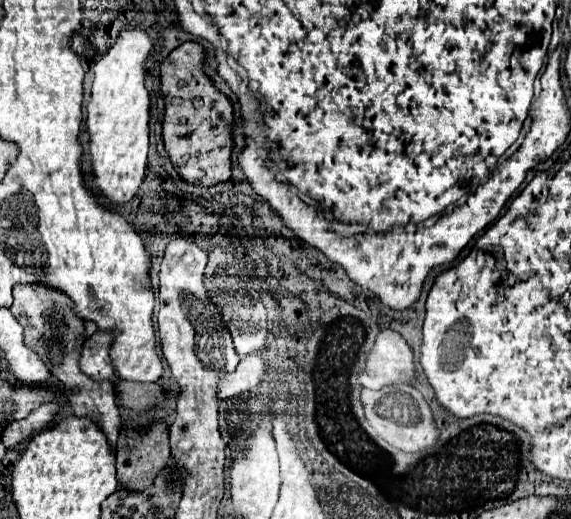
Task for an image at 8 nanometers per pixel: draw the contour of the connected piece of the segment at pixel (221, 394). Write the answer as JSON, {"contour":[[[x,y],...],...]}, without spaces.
{"contour":[[[248,355],[240,359],[240,365],[230,373],[218,387],[218,399],[228,399],[246,391],[252,391],[266,377],[266,363],[258,355]]]}

